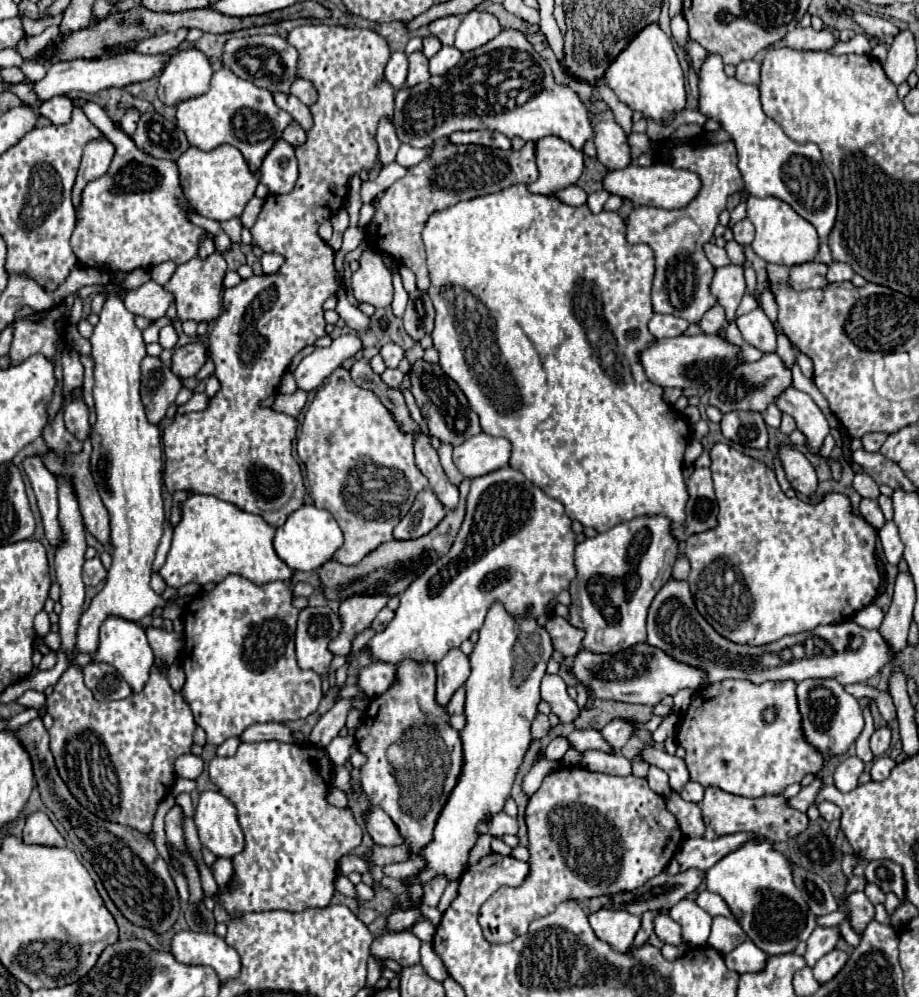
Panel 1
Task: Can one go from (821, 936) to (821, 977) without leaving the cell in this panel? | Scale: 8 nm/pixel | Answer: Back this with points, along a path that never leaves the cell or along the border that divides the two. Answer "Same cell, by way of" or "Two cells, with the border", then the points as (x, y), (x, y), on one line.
Two cells, with the border (813, 967), (818, 962), (818, 959), (820, 959), (820, 957), (827, 955), (830, 951), (832, 951), (832, 949), (836, 948)

